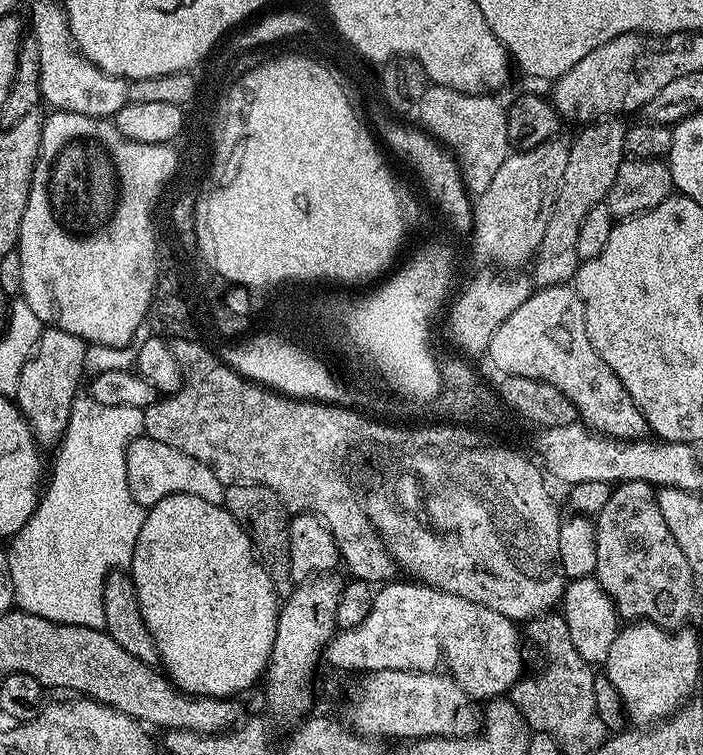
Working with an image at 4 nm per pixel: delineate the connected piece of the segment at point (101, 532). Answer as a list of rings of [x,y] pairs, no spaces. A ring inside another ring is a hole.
[[[131,419],[114,424],[112,428],[114,442],[116,446],[120,444],[124,447],[122,459],[108,460],[110,468],[106,468],[104,472],[82,472],[72,476],[58,474],[58,478],[50,478],[43,489],[34,514],[7,545],[10,578],[14,578],[15,607],[19,611],[29,612],[38,618],[46,618],[50,622],[58,622],[66,626],[103,629],[104,583],[109,572],[124,570],[131,565],[134,558],[134,546],[138,542],[138,534],[142,530],[146,511],[145,505],[139,504],[134,494],[130,494],[130,486],[126,478],[129,437],[124,433],[130,432],[133,428]]]

